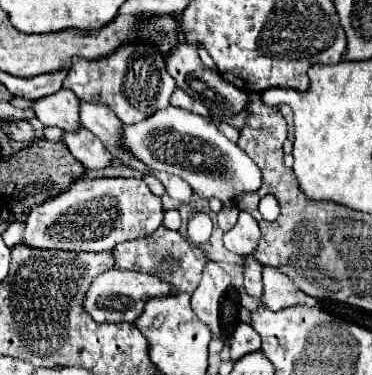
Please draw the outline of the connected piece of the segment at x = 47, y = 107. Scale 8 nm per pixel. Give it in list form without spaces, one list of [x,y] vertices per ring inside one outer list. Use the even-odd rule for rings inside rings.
[[[60,90],[56,94],[34,100],[32,108],[44,126],[58,126],[62,130],[76,130],[76,126],[80,126],[78,98],[72,90]]]

